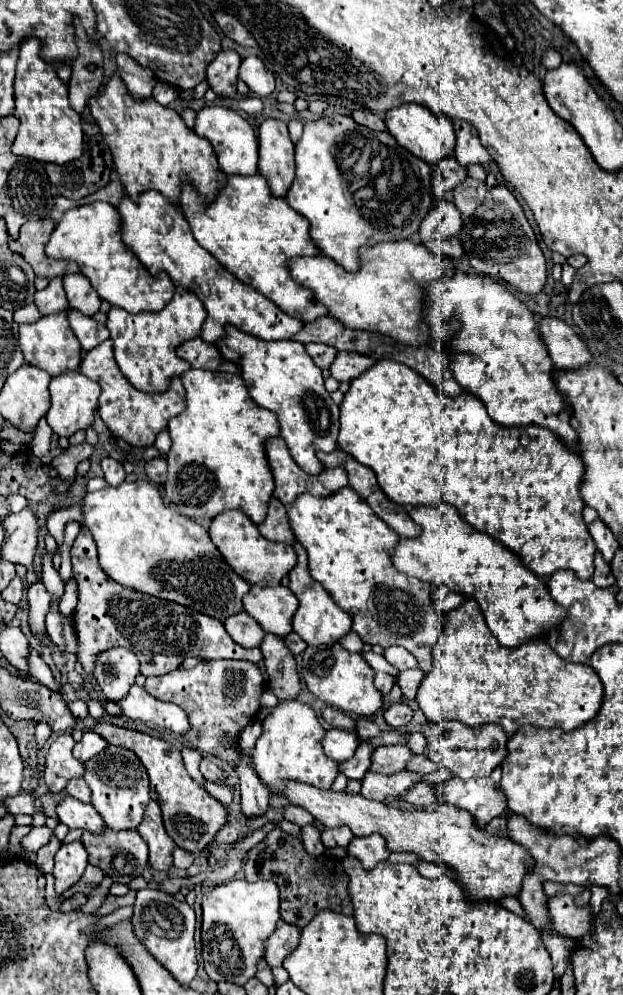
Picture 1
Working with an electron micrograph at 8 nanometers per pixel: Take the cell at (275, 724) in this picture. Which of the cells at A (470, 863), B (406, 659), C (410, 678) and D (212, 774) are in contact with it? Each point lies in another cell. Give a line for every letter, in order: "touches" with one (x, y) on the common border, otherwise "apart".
A: touches (302, 782)
B: apart
C: apart
D: apart

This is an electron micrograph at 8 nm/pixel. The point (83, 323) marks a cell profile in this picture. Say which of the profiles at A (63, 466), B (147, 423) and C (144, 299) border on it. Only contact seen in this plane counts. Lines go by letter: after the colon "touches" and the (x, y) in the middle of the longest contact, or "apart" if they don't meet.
A: apart
B: touches (98, 344)
C: apart

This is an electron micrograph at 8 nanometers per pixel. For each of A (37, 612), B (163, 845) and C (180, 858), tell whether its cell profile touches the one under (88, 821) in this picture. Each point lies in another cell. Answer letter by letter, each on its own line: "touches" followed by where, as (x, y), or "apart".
A: apart
B: apart
C: apart

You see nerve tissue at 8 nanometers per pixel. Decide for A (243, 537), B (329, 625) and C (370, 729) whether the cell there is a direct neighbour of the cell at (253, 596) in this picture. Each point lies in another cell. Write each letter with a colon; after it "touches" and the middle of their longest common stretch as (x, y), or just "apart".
A: touches (265, 586)
B: touches (296, 609)
C: apart

